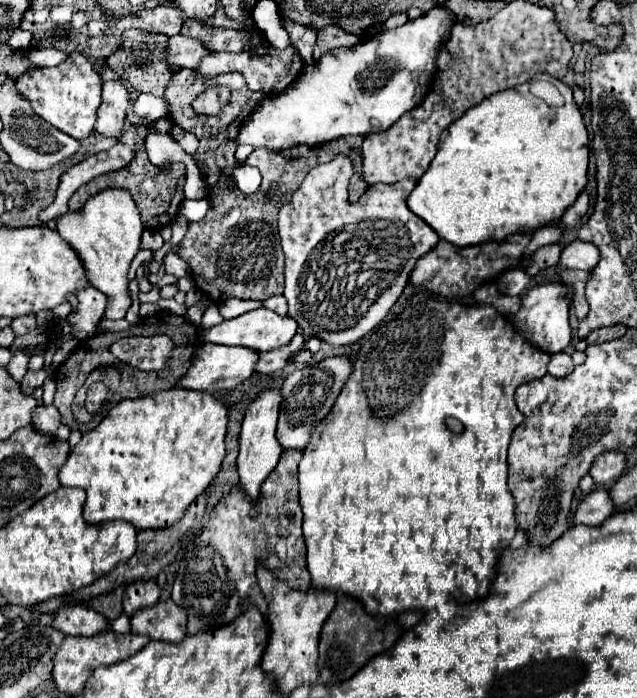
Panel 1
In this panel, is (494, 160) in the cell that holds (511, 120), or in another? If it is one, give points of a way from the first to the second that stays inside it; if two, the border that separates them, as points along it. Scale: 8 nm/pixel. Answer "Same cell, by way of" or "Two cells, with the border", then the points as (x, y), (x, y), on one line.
Same cell, by way of (502, 140)

